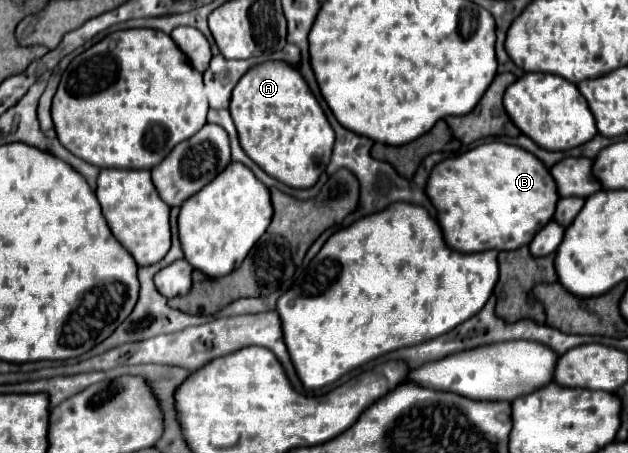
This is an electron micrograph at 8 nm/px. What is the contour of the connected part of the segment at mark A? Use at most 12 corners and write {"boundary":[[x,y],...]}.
{"boundary":[[284,60],[252,66],[230,102],[244,152],[310,188],[334,130]]}

